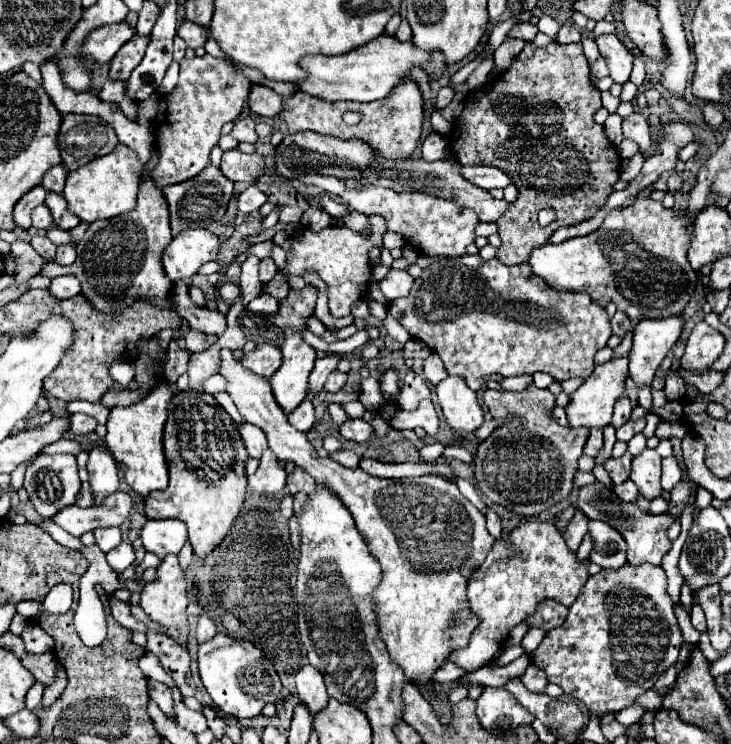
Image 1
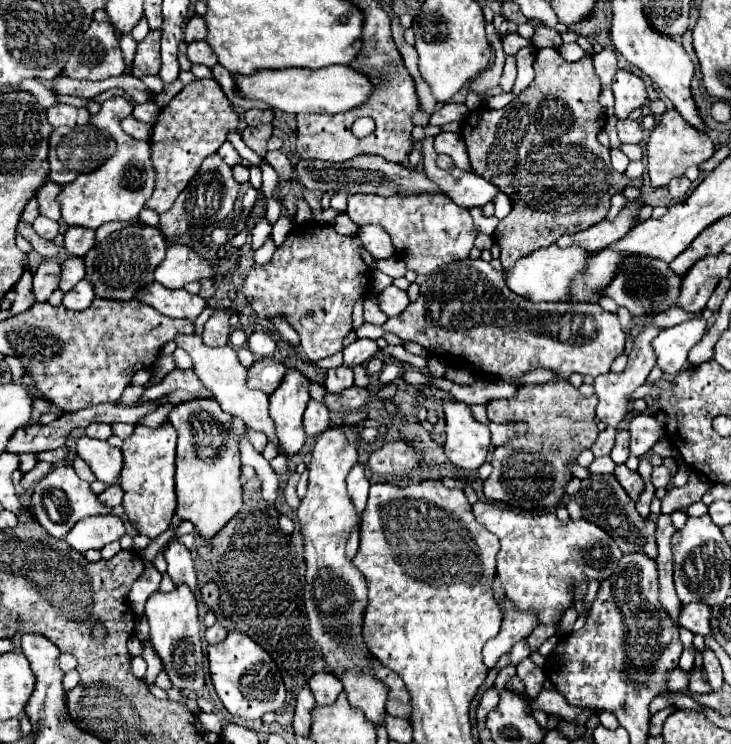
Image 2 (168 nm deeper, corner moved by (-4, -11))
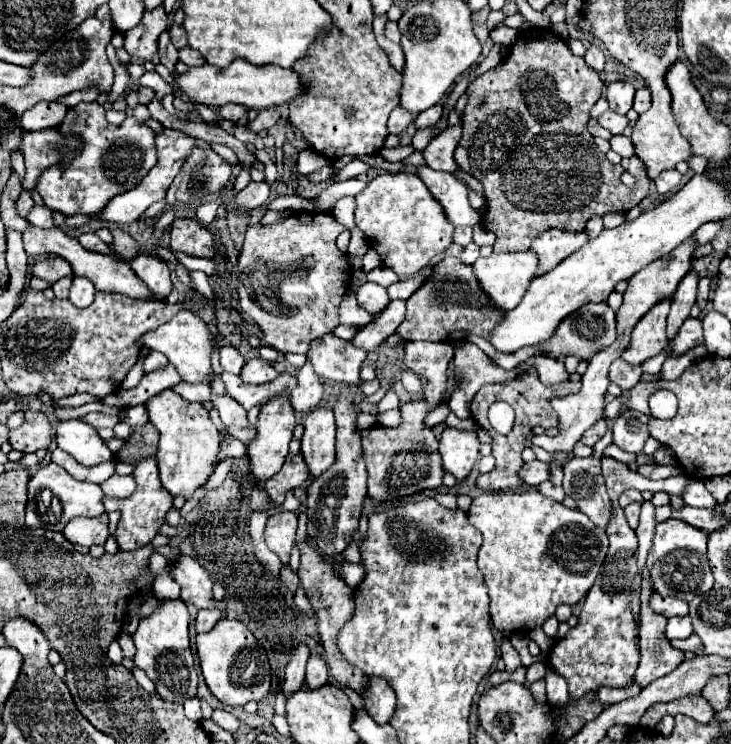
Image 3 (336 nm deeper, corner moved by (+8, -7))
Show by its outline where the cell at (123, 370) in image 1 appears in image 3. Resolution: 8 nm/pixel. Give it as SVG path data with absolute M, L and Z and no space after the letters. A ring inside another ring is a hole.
M142 358L132 366L132 370L128 372L128 376L124 378L124 382L122 382L122 388L124 390L130 390L130 388L134 388L138 382L140 382L140 378L144 376L144 370L142 370Z

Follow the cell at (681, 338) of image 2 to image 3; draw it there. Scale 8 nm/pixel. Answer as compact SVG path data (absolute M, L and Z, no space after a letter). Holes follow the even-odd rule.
M686 318L686 322L682 324L676 340L672 340L672 348L674 352L680 356L686 350L704 344L704 334L702 334L702 320L698 318Z

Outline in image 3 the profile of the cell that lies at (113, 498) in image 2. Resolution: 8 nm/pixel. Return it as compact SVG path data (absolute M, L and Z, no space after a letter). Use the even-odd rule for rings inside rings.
M110 476L104 484L100 484L106 496L130 496L134 492L134 476Z

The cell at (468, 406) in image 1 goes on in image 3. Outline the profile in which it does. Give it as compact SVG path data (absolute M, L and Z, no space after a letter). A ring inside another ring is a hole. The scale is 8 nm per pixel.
M446 428L440 438L440 456L444 470L450 472L458 482L468 478L480 452L480 440L472 432Z

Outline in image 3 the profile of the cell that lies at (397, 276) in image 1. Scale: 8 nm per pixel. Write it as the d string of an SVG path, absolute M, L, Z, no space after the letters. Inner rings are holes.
M366 282L358 288L356 292L356 298L358 298L358 304L368 310L370 314L378 314L380 310L384 310L388 306L388 294L386 294L386 288L374 284L374 282Z

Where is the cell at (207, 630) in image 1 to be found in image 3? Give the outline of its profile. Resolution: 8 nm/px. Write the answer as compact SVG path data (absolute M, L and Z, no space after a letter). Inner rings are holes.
M212 608L212 610L198 610L196 632L210 632L220 618L222 618L222 612L216 612L216 608Z

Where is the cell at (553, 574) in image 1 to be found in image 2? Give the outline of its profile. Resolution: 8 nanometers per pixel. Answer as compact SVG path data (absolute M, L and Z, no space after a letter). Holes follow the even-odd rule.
M506 596L498 602L498 606L502 612L502 628L484 646L484 664L488 668L494 668L496 660L502 654L510 652L514 642L528 638L528 634L538 626L536 612L516 608L516 604L512 604L512 600L508 600Z

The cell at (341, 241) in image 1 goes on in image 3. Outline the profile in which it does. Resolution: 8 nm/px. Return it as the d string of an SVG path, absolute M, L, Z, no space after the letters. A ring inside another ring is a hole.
M300 212L272 224L256 222L248 228L236 268L240 310L260 326L266 346L276 348L282 354L306 354L312 340L332 332L338 326L338 306L342 296L348 292L352 278L348 256L336 248L336 238L344 230L346 228L326 212Z

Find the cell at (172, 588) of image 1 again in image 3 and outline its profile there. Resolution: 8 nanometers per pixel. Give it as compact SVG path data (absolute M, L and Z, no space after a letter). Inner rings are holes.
M182 600L164 602L152 616L144 618L134 632L136 656L134 664L146 672L146 676L154 682L156 694L172 704L184 704L184 700L196 696L198 688L198 672L194 666L194 658L190 652L188 640L188 608Z

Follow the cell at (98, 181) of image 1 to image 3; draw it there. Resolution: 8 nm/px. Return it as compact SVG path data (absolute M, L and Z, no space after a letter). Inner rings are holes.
M80 102L68 108L64 122L58 126L60 134L76 134L82 140L78 156L68 164L48 166L38 184L36 192L42 196L50 210L70 214L94 216L114 196L132 190L158 162L154 130L140 124L134 116L128 116L120 126L106 120L104 108L98 102Z

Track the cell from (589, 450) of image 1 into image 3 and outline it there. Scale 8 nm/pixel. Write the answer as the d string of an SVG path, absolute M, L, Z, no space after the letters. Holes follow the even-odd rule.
M598 420L594 426L590 426L590 428L584 432L582 442L584 442L586 446L594 446L594 444L604 436L604 432L606 432L606 420Z

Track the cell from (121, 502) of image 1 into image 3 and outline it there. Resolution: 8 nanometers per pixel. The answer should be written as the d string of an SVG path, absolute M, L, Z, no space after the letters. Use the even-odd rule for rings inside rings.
M100 514L96 518L72 518L64 528L64 536L72 544L80 544L88 548L94 544L104 544L106 538L110 536L108 514Z

